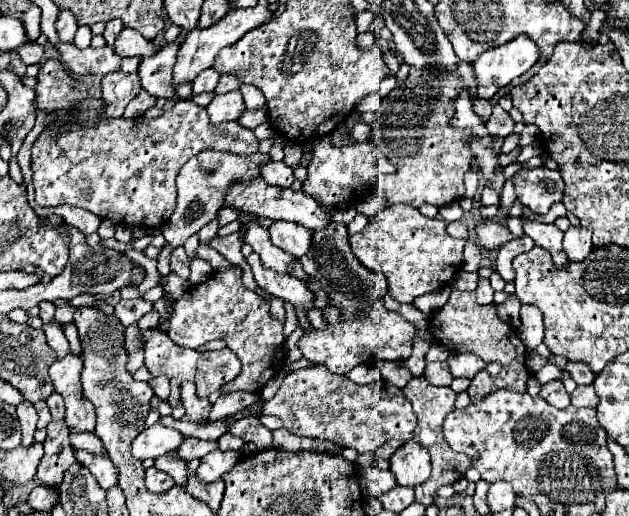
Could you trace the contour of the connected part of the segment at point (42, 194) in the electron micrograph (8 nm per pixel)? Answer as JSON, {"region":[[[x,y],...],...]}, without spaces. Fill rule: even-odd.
{"region":[[[178,100],[172,110],[164,112],[160,118],[134,118],[134,120],[106,120],[100,126],[70,124],[64,126],[60,136],[56,126],[46,128],[34,142],[31,149],[32,182],[36,188],[38,206],[60,206],[70,204],[90,210],[98,218],[112,220],[114,224],[162,226],[174,212],[177,200],[176,177],[178,170],[202,150],[222,150],[238,156],[250,156],[258,152],[258,138],[254,130],[242,128],[238,122],[212,124],[206,108],[194,104],[192,100]]]}

